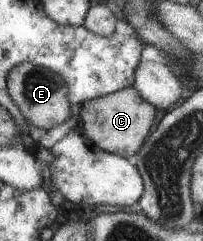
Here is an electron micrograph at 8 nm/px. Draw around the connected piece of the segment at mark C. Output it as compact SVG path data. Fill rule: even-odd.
M133 86L121 88L82 104L80 111L82 132L97 144L98 149L127 159L140 150L142 143L145 142L144 138L154 122L154 114L156 114L154 107L142 100Z

